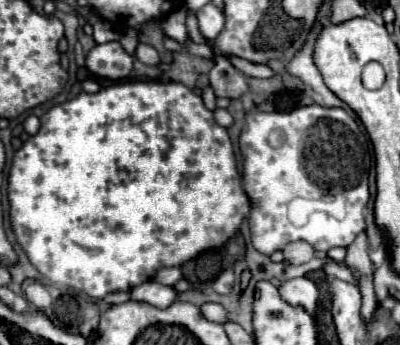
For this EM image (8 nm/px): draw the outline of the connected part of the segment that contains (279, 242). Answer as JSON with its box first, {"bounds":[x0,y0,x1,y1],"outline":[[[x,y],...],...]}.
{"bounds":[240,105,370,257],"outline":[[[308,105],[290,113],[248,113],[240,133],[240,151],[244,157],[242,181],[252,201],[248,219],[252,245],[262,255],[270,257],[290,241],[306,241],[316,251],[326,253],[332,247],[348,247],[364,231],[364,209],[370,199],[370,153],[366,135],[344,109]]]}

